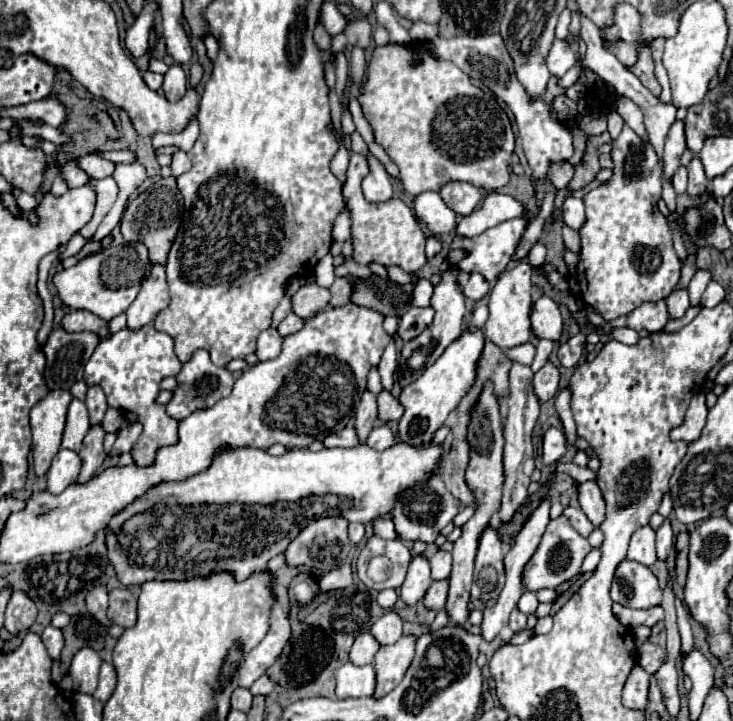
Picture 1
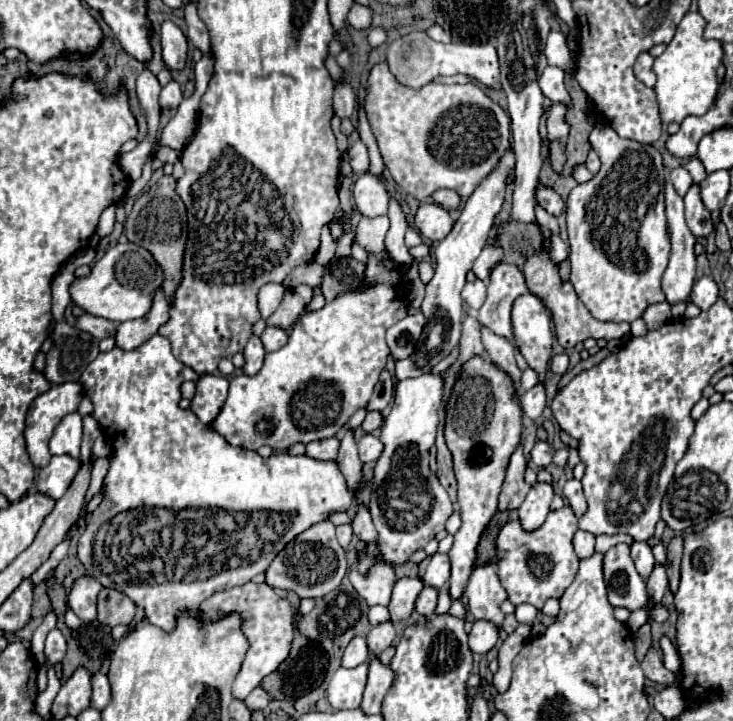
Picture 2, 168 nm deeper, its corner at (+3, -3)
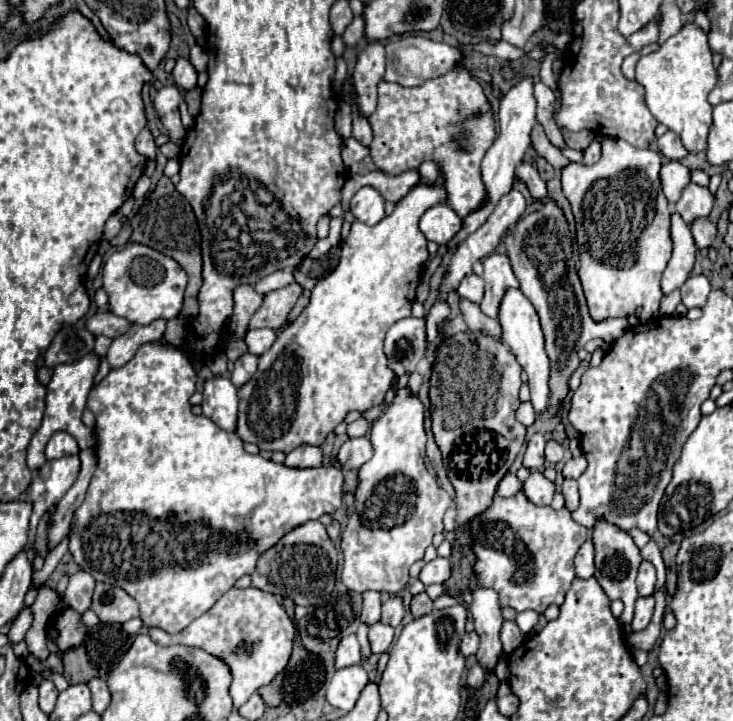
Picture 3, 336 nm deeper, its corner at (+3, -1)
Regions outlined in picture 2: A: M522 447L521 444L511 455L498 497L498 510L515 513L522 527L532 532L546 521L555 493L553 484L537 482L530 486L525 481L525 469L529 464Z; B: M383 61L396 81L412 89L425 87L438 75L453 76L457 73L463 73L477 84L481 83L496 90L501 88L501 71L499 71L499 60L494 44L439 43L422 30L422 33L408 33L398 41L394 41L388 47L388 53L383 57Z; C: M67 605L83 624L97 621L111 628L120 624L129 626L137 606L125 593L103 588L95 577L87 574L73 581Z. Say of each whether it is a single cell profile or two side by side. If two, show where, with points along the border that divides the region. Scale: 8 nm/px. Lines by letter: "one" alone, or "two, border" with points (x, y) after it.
A: two, border (531, 486), (523, 500), (515, 513)
B: one
C: two, border (103, 588), (96, 598), (96, 620)

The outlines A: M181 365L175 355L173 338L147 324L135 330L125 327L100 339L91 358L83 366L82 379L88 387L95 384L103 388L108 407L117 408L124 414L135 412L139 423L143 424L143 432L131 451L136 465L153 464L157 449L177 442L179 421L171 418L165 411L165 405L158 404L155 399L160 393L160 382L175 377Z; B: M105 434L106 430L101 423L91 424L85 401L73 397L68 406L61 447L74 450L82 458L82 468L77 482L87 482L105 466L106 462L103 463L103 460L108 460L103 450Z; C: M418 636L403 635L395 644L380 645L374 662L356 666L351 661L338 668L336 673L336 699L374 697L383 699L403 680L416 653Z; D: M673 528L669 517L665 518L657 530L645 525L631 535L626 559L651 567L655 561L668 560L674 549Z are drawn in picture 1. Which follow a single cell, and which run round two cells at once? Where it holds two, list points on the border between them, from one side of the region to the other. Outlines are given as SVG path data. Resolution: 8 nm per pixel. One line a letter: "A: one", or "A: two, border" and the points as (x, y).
A: one
B: two, border (91, 424), (82, 439), (79, 452)
C: two, border (373, 664), (376, 680), (374, 696)
D: two, border (656, 530), (655, 553), (658, 560)

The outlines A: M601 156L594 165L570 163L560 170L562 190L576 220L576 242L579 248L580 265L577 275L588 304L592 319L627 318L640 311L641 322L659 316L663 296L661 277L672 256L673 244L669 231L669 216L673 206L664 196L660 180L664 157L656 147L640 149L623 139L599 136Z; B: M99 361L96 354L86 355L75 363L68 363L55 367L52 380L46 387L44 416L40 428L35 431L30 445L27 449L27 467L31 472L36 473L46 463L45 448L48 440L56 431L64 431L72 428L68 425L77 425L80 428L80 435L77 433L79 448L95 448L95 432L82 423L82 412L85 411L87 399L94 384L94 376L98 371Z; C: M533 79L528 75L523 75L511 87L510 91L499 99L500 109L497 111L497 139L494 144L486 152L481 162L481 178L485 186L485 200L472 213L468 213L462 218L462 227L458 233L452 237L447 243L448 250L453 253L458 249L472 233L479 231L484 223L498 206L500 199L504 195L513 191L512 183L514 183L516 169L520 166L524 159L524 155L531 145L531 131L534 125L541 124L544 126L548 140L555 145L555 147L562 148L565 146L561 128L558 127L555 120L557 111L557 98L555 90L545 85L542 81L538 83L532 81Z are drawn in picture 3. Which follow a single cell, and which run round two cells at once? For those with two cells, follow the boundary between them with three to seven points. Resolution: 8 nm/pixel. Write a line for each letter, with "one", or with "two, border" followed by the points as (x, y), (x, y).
A: one
B: one
C: two, border (533, 83), (532, 93), (536, 102), (535, 119), (538, 123)

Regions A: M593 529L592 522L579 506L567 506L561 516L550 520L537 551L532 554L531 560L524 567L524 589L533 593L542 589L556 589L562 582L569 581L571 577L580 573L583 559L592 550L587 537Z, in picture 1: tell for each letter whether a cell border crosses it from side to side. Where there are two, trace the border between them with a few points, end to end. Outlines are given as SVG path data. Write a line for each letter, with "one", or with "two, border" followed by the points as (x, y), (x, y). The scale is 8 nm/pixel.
A: two, border (561, 515), (573, 527), (586, 537)

